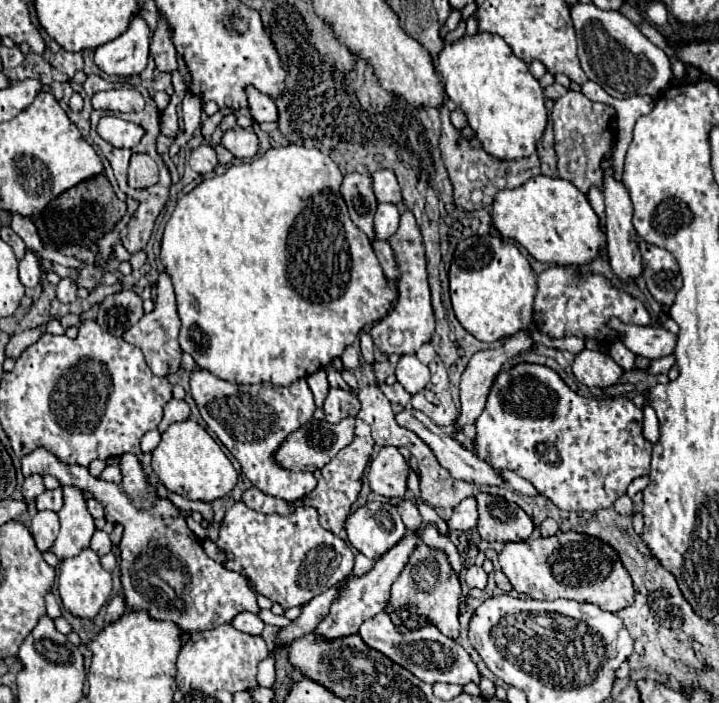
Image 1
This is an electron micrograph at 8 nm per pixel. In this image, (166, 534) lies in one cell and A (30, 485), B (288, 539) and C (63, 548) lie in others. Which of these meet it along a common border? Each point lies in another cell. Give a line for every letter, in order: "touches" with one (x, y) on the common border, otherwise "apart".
A: touches (34, 473)
B: touches (234, 570)
C: touches (76, 487)

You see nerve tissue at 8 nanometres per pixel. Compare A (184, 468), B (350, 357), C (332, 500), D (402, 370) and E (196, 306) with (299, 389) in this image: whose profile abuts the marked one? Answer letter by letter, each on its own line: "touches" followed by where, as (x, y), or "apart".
A: touches (207, 429)
B: apart
C: touches (305, 495)
D: apart
E: touches (248, 384)

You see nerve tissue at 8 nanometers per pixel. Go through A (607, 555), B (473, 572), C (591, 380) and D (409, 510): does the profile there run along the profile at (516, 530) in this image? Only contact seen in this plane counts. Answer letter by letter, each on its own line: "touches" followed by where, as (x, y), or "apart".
A: touches (517, 540)
B: apart
C: apart
D: apart

